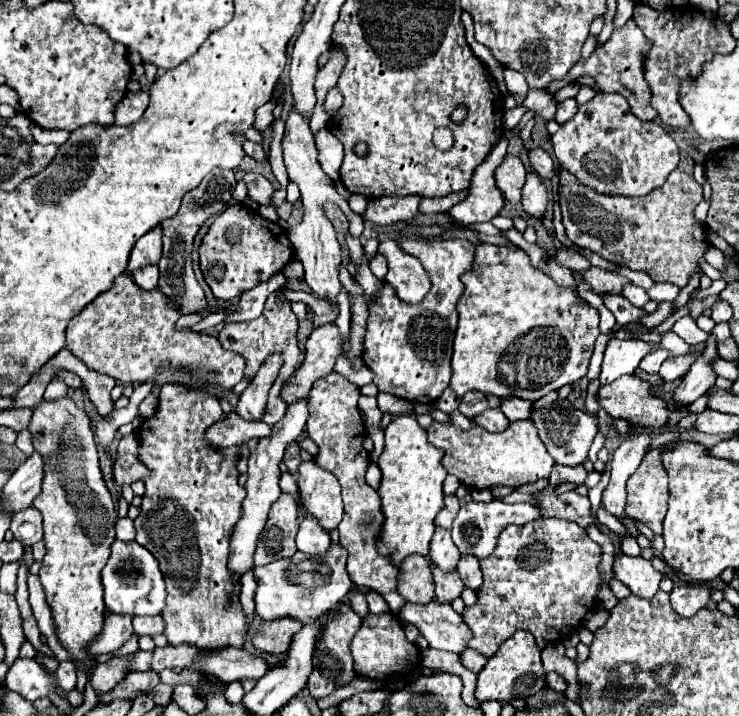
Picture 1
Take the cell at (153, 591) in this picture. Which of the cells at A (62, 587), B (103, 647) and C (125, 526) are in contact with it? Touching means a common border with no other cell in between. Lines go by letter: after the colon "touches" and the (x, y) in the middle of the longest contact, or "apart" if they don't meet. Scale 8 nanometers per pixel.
A: touches (101, 572)
B: touches (119, 613)
C: touches (124, 541)

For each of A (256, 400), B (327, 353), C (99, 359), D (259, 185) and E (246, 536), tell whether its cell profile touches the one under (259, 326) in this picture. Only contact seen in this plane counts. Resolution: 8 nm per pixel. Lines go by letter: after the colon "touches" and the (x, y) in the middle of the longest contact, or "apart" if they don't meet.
A: touches (273, 382)
B: touches (283, 385)
C: touches (236, 352)
D: apart
E: touches (281, 418)

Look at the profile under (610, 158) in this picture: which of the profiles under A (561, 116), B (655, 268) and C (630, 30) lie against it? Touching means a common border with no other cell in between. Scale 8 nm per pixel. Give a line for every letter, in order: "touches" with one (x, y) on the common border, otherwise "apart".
A: touches (570, 117)
B: touches (617, 194)
C: touches (629, 106)

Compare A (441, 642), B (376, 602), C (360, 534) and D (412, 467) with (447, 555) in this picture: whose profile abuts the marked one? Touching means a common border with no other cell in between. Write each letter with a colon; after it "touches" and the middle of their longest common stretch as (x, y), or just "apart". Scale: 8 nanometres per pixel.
A: apart
B: apart
C: apart
D: touches (430, 541)

